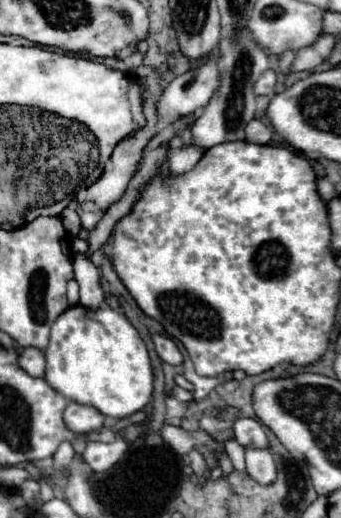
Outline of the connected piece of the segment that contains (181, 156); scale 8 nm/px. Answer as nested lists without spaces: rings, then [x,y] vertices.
[[[194,144],[192,146],[184,146],[180,150],[170,150],[170,156],[168,156],[168,164],[170,164],[170,174],[178,176],[178,174],[186,174],[190,172],[196,162],[202,158],[202,150],[196,148]]]

